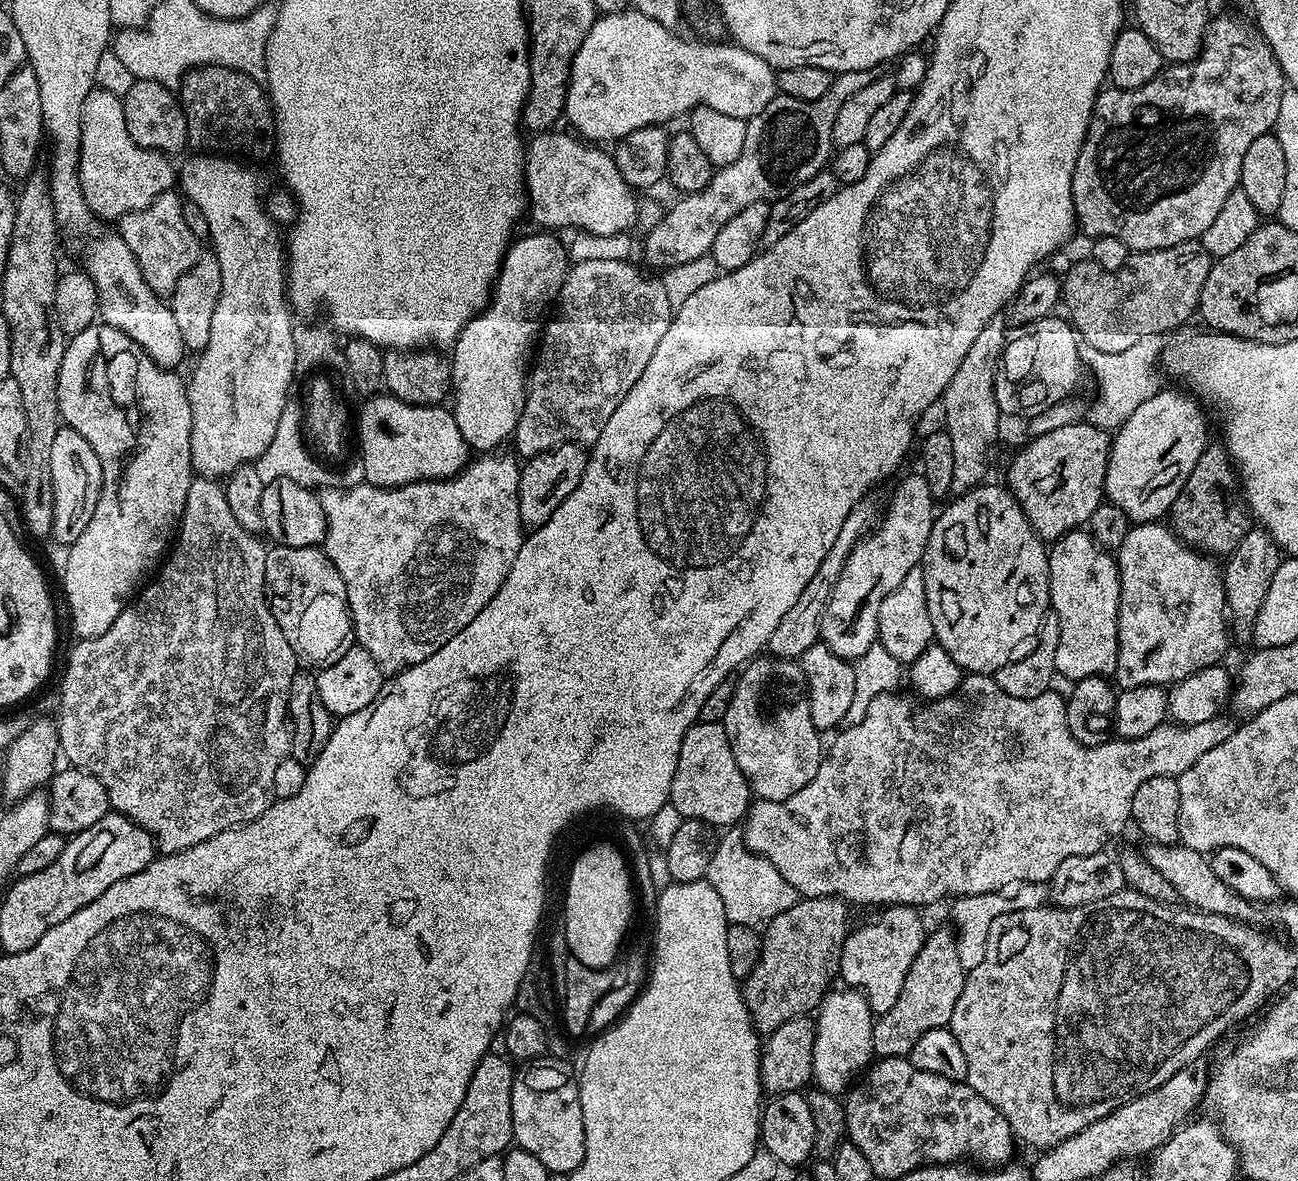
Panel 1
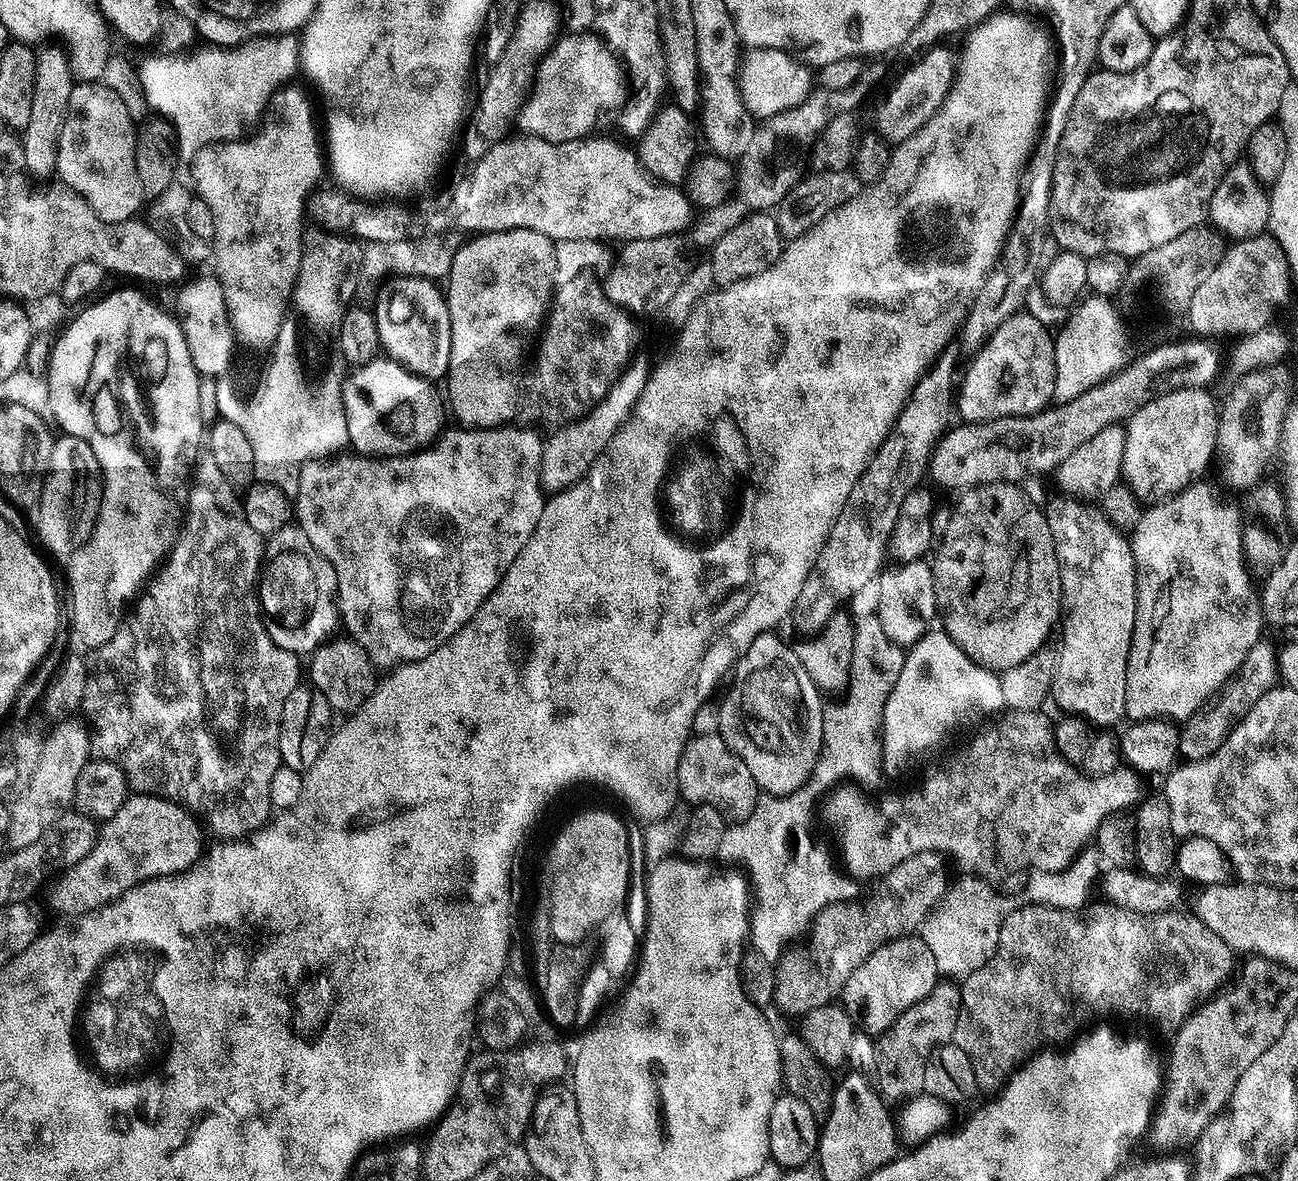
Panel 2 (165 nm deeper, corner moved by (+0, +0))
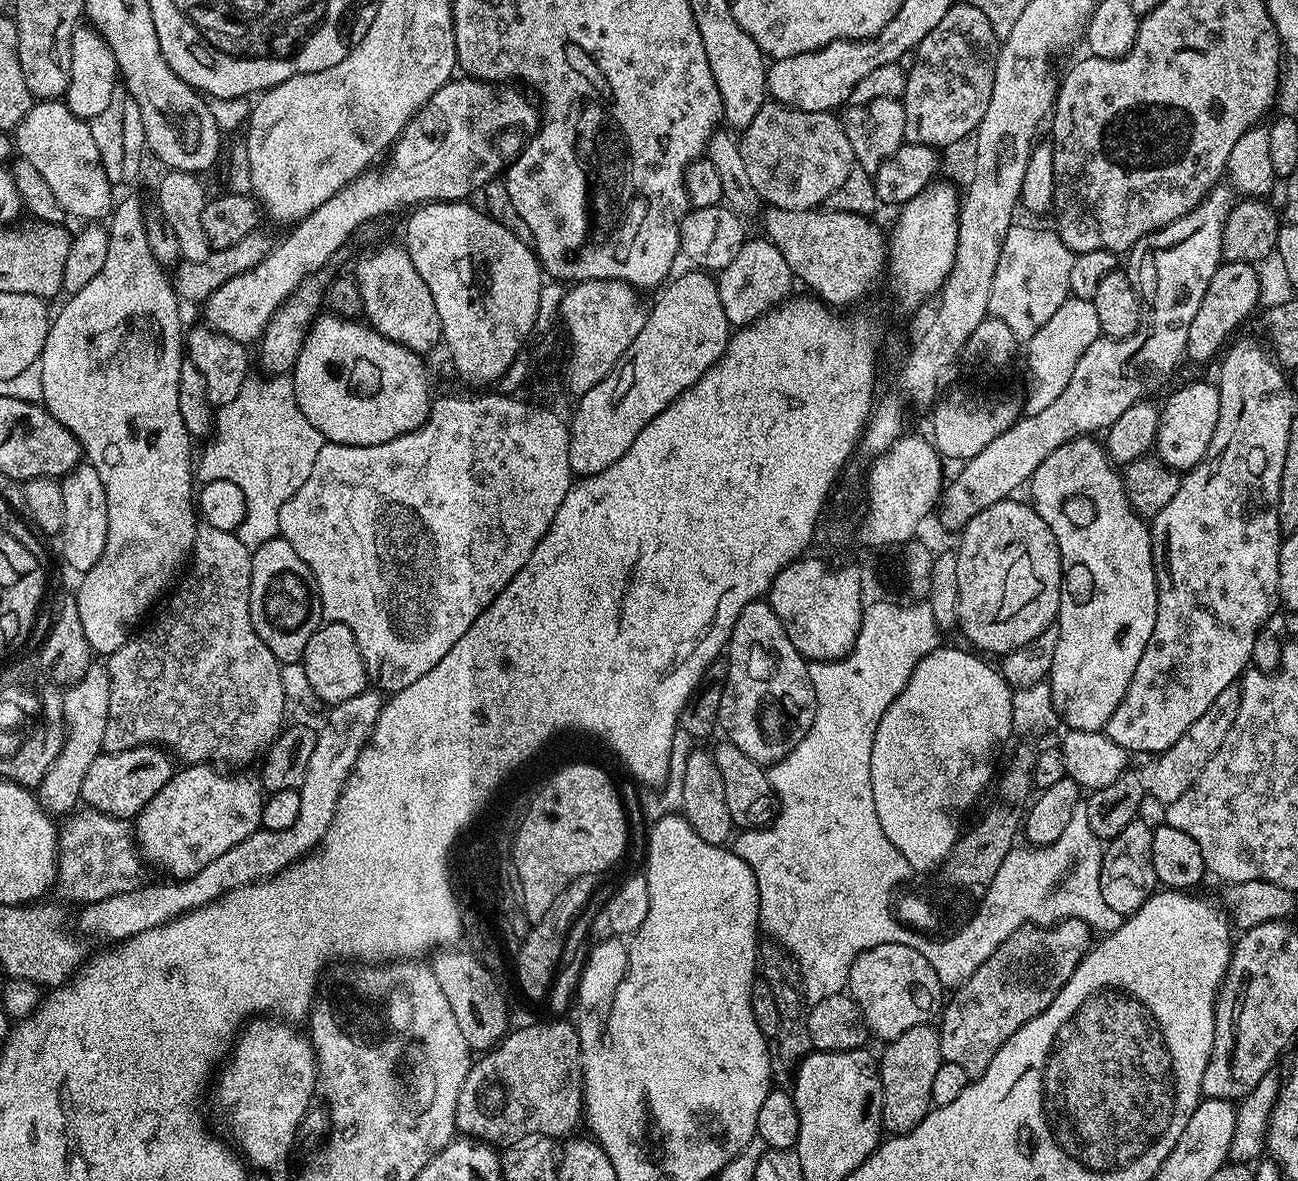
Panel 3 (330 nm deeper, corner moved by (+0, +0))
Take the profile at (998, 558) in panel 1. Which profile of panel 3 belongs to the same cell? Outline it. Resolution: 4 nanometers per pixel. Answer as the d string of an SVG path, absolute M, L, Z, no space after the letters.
M1009 498L986 506L982 514L974 514L959 533L958 562L958 628L964 631L967 643L981 653L993 652L1002 658L1026 642L1034 642L1042 630L1053 627L1060 610L1060 547L1046 522L1031 503Z

